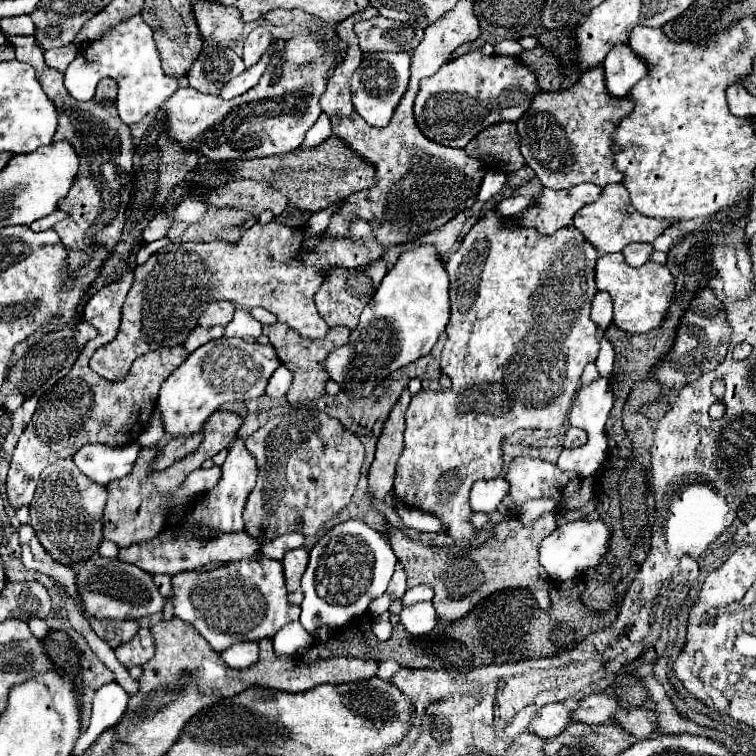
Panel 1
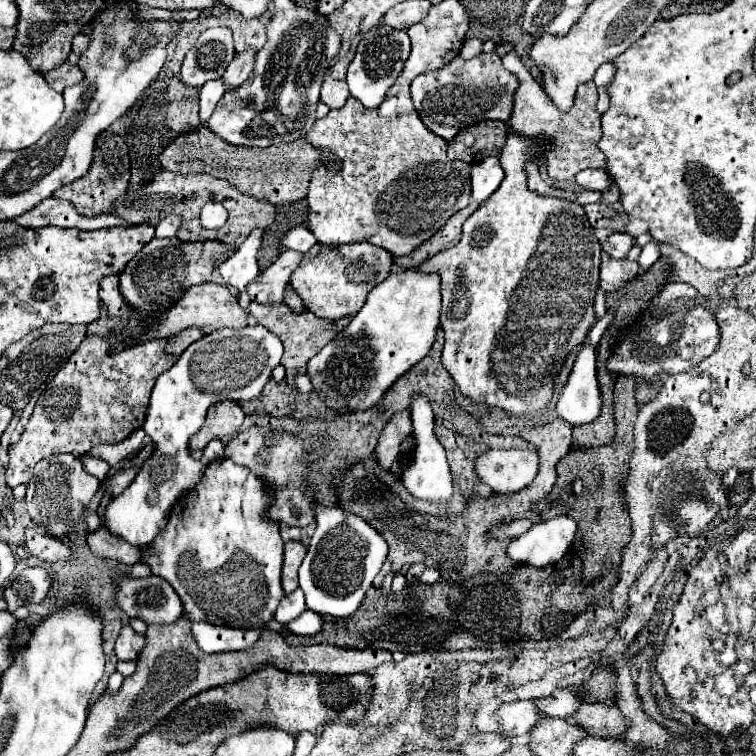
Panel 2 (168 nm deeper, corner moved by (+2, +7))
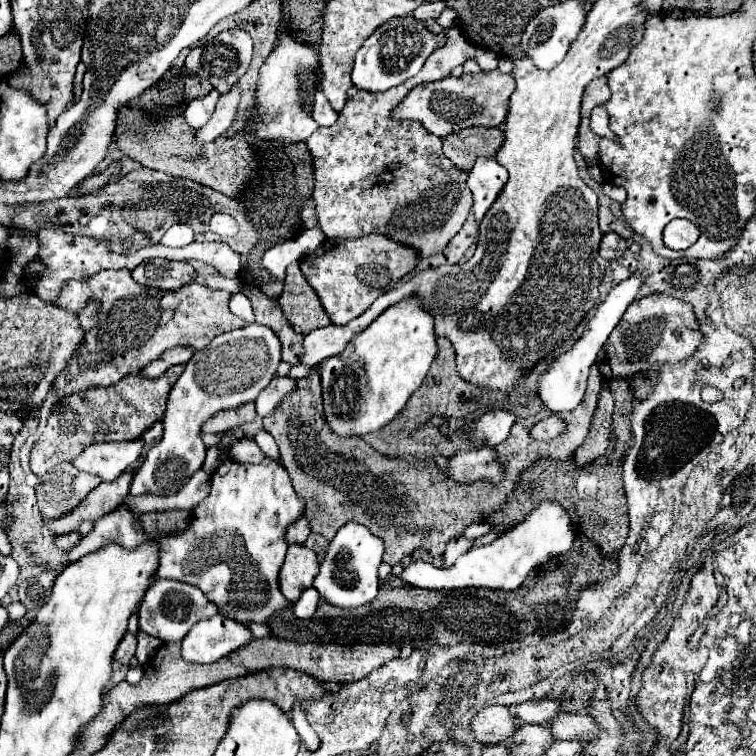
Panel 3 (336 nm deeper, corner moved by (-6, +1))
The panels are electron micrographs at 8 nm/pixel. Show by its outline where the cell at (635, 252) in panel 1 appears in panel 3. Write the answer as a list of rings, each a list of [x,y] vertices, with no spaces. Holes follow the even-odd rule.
[[[615,232],[603,234],[601,244],[599,244],[599,256],[605,260],[619,260],[623,256],[623,252],[627,250],[627,240],[621,238]]]

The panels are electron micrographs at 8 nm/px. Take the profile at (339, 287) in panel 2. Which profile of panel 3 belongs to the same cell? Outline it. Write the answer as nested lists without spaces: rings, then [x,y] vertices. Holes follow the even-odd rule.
[[[367,234],[359,238],[325,238],[325,242],[301,260],[301,270],[317,290],[321,304],[325,306],[331,322],[347,324],[365,312],[373,300],[383,292],[377,284],[377,274],[389,276],[389,284],[401,280],[405,274],[413,272],[417,266],[417,250],[401,242],[395,242],[383,234]]]

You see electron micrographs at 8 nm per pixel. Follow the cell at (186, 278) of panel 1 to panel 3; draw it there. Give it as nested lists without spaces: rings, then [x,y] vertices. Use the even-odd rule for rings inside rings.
[[[151,258],[139,264],[131,274],[135,282],[161,290],[177,290],[195,280],[195,270],[191,264],[161,258]]]

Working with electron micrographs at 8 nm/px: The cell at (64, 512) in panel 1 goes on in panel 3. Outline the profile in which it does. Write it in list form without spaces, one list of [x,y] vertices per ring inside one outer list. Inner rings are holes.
[[[59,464],[53,470],[49,470],[37,484],[35,492],[37,492],[37,506],[41,510],[43,518],[59,518],[61,514],[69,514],[69,510],[73,510],[93,488],[97,488],[101,484],[101,478],[87,474],[87,472],[79,472],[73,464]]]

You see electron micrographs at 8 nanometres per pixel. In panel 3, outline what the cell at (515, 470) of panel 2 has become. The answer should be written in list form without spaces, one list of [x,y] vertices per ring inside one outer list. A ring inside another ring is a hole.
[[[493,448],[481,450],[457,450],[447,458],[447,478],[469,484],[481,478],[489,478],[493,484],[499,484],[505,470],[499,462],[495,462]]]

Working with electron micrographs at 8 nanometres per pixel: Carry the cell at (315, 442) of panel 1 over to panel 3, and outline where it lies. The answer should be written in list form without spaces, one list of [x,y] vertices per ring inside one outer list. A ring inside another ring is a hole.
[[[241,438],[241,440],[237,440],[233,446],[231,446],[231,450],[229,450],[229,454],[231,454],[231,458],[233,460],[237,460],[237,462],[261,462],[261,458],[265,458],[265,454],[261,452],[261,448],[255,444],[255,440],[253,438]]]

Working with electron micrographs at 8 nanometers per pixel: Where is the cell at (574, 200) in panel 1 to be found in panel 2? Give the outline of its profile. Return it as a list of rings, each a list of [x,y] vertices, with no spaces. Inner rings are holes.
[[[591,168],[577,174],[575,182],[583,190],[597,190],[597,192],[605,192],[613,184],[613,180],[609,178],[609,174],[605,170],[591,170]]]

